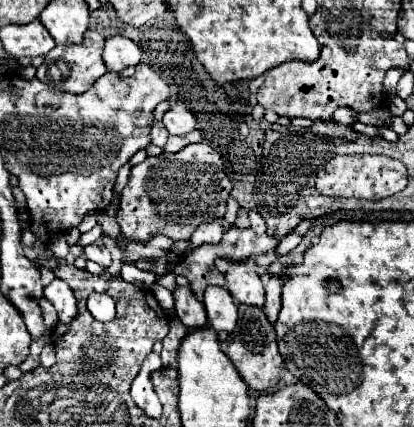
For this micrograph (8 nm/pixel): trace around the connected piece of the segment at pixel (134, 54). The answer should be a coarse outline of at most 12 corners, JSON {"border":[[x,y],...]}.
{"border":[[125,36],[105,40],[103,62],[121,72],[141,62],[141,48]]}

